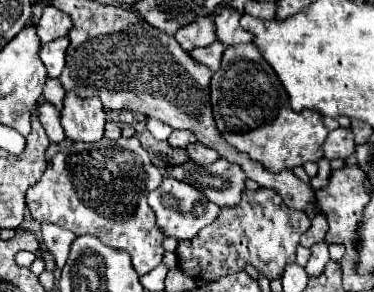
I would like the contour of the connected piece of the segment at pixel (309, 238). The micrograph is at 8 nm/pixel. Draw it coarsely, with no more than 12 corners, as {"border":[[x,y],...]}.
{"border":[[316,209],[310,229],[300,237],[302,247],[324,241],[326,217]]}

